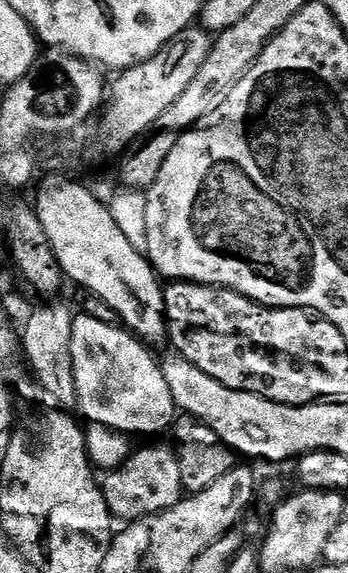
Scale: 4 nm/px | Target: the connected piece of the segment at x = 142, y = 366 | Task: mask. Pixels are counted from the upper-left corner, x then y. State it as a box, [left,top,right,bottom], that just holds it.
[71,314,177,469]

